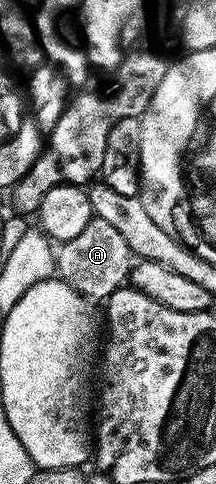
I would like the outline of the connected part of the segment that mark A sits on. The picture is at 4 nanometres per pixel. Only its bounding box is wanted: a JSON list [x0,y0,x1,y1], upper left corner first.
[54,218,132,301]

